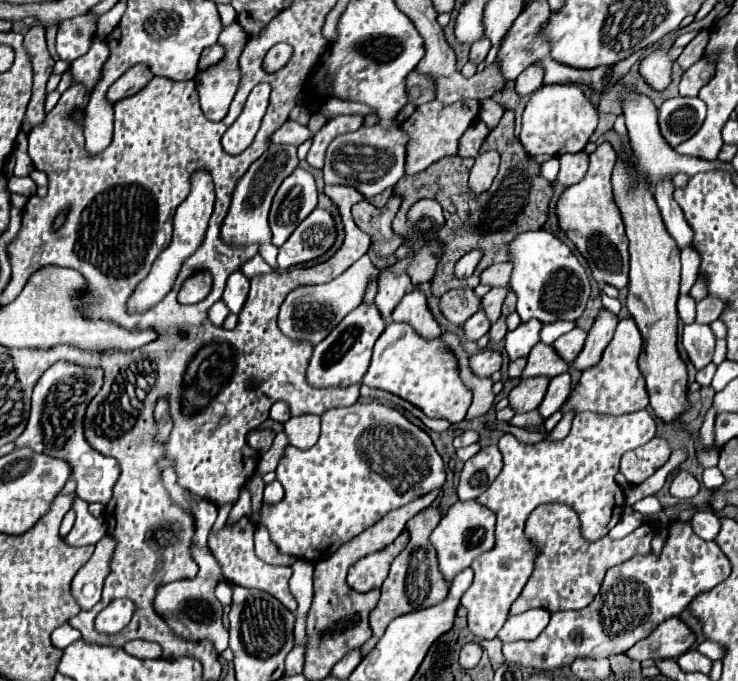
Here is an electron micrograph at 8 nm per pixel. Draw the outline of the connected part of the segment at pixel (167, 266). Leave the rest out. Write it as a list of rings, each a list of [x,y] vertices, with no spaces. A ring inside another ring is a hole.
[[[195,173],[189,197],[175,211],[175,217],[173,217],[173,239],[171,239],[169,247],[159,253],[159,257],[155,259],[149,275],[137,285],[137,289],[129,297],[129,301],[127,301],[129,313],[149,311],[151,307],[155,307],[161,301],[161,297],[165,297],[165,293],[171,291],[171,287],[173,287],[173,283],[175,283],[175,279],[179,275],[179,269],[181,269],[185,257],[191,257],[199,249],[199,245],[201,245],[201,241],[205,237],[207,221],[211,217],[211,209],[214,209],[214,203],[214,184],[211,181],[211,177],[209,177],[209,173]]]

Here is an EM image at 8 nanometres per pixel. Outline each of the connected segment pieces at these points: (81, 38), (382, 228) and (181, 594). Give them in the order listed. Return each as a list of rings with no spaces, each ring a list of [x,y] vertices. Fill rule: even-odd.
[[[81,15],[81,17],[61,21],[57,31],[57,41],[55,41],[59,59],[71,63],[77,57],[85,55],[95,35],[95,23],[97,19],[91,15]]]
[[[391,195],[385,207],[375,207],[367,199],[353,205],[353,219],[359,229],[363,229],[371,237],[371,249],[379,257],[389,257],[399,245],[401,237],[391,231],[391,221],[395,211],[399,209],[399,197]]]
[[[165,469],[163,471],[163,487],[169,491],[173,503],[177,505],[177,501],[193,501],[193,503],[201,503],[201,515],[197,519],[197,515],[193,515],[195,518],[195,531],[190,545],[191,556],[194,561],[199,564],[199,573],[197,573],[197,579],[189,579],[189,581],[173,581],[173,583],[167,583],[167,585],[161,585],[157,589],[157,595],[155,595],[155,601],[153,601],[153,607],[157,611],[157,615],[169,625],[169,629],[181,637],[183,641],[209,641],[217,653],[225,651],[227,649],[227,629],[223,627],[223,621],[221,621],[221,615],[223,615],[223,607],[221,603],[217,601],[215,597],[215,585],[219,579],[223,579],[221,575],[221,569],[217,565],[217,561],[213,559],[211,551],[208,547],[208,536],[215,519],[217,519],[217,507],[215,505],[209,505],[205,501],[201,501],[199,497],[193,497],[191,493],[185,493],[185,489],[181,489],[175,481],[175,473],[173,469]]]

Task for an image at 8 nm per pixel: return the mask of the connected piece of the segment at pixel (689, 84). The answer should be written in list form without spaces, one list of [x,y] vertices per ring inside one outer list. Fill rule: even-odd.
[[[703,57],[699,59],[693,67],[689,67],[683,77],[681,77],[681,83],[679,83],[679,95],[687,95],[687,97],[695,97],[699,93],[699,89],[713,77],[715,73],[715,65]]]

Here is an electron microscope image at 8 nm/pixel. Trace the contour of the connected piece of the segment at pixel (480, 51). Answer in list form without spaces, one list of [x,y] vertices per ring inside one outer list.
[[[483,37],[481,41],[477,41],[477,43],[473,43],[473,45],[471,45],[469,61],[473,61],[473,63],[481,65],[481,63],[485,61],[485,57],[487,57],[489,49],[491,49],[491,43],[489,43],[489,39],[487,39],[487,37]]]

